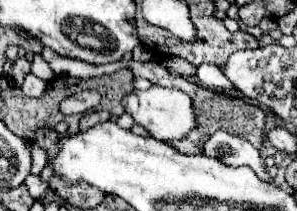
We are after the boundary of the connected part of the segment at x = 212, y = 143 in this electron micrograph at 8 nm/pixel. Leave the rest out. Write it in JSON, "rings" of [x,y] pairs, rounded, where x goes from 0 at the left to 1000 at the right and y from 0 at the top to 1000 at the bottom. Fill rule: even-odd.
{"rings":[[[734,616],[687,673],[687,730],[747,758],[761,787],[842,787],[882,853],[916,863],[916,834],[902,825],[869,701],[808,645]]]}

